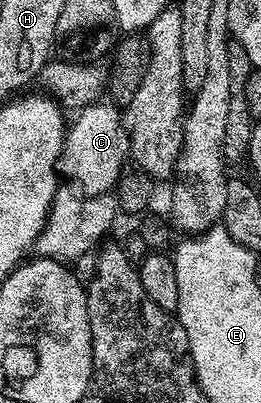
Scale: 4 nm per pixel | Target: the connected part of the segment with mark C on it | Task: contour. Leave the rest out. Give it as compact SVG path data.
M90 104L81 108L74 123L69 124L66 140L62 143L60 171L71 184L85 195L109 194L121 180L124 161L127 162L130 151L125 122L121 110L113 104Z

